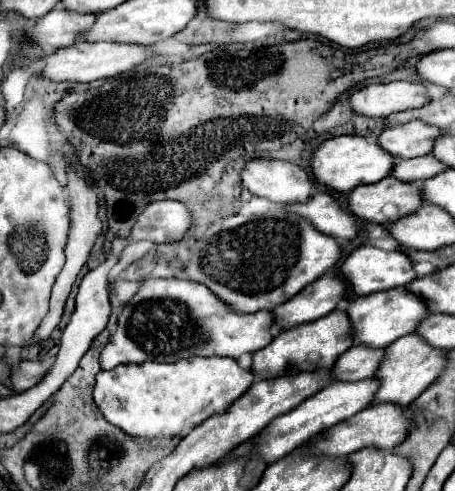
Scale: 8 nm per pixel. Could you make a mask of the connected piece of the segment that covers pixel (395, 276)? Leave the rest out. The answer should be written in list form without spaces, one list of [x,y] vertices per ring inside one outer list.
[[[359,246],[345,260],[341,270],[343,270],[347,282],[351,284],[353,292],[359,294],[359,296],[373,294],[373,292],[379,292],[379,290],[389,290],[389,288],[395,288],[395,286],[407,286],[417,276],[417,272],[413,268],[413,260],[407,254],[403,254],[399,250],[387,252],[387,250],[381,250],[381,248],[375,248],[375,246]]]

